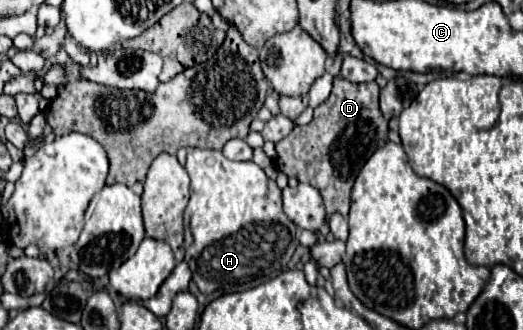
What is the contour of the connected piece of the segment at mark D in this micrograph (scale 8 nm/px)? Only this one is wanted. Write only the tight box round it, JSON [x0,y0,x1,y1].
[276,77,388,221]

